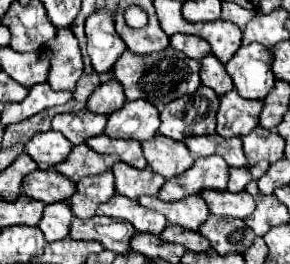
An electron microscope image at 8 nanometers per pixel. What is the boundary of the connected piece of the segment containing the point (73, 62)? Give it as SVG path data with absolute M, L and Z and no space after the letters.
M69 28L57 30L57 36L49 40L43 50L45 54L49 54L51 60L47 82L53 86L53 90L73 92L83 72L83 60L75 34Z

